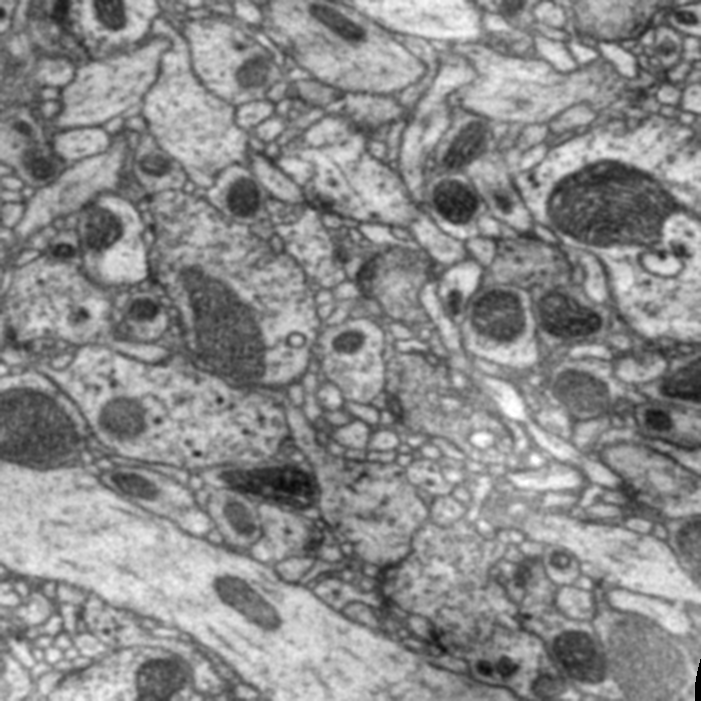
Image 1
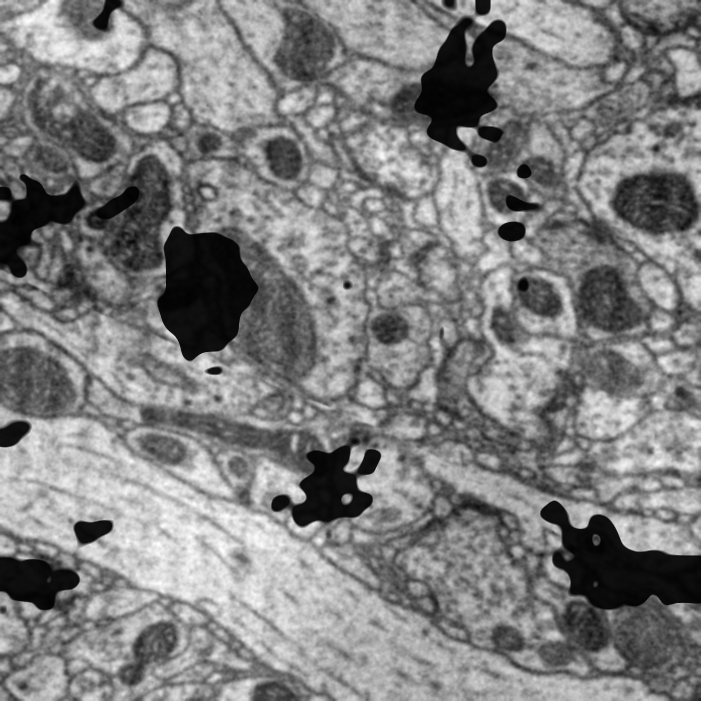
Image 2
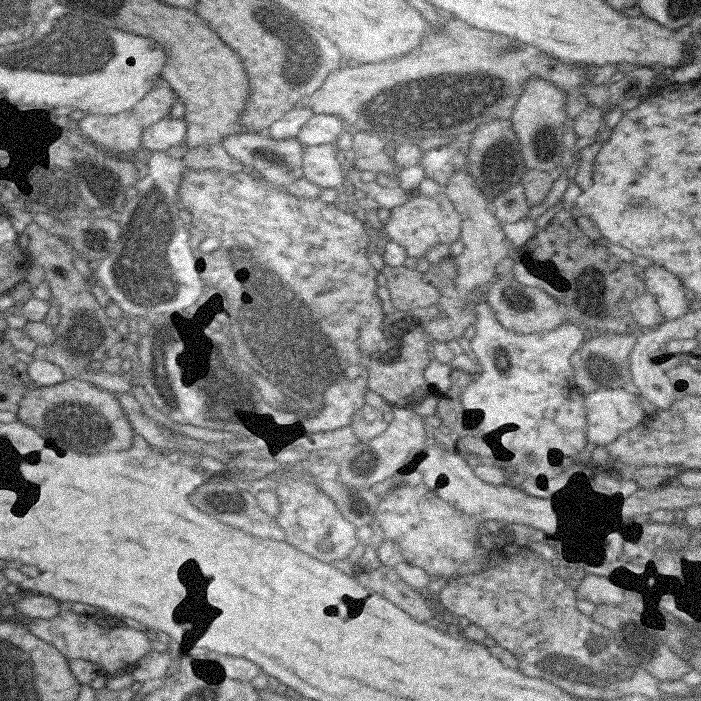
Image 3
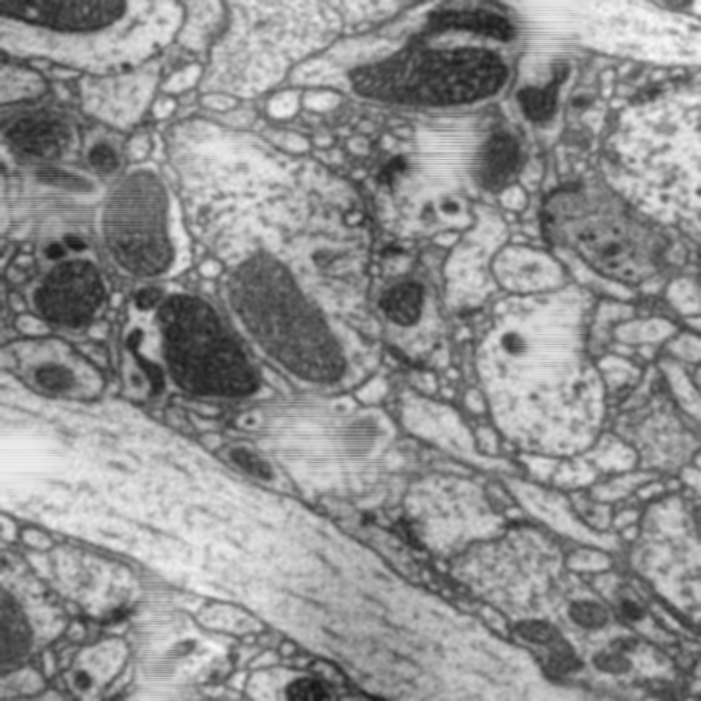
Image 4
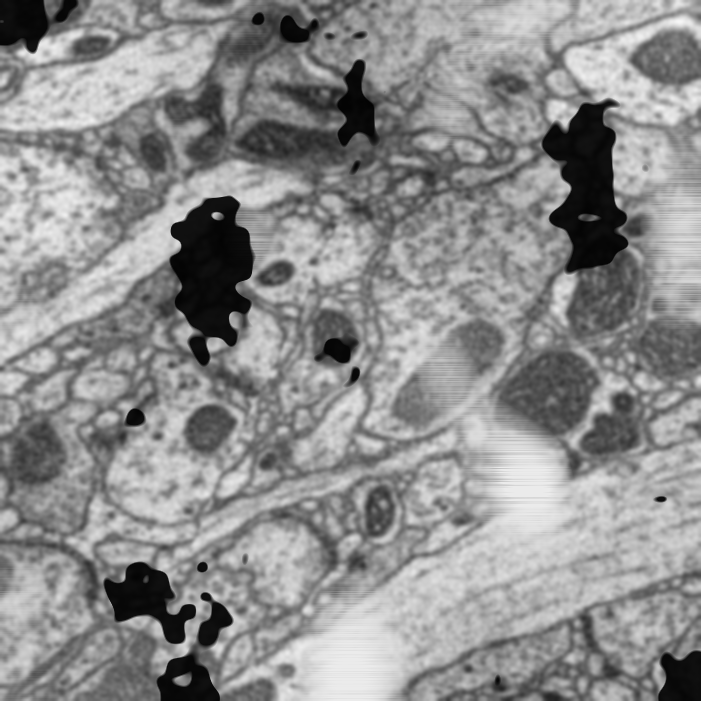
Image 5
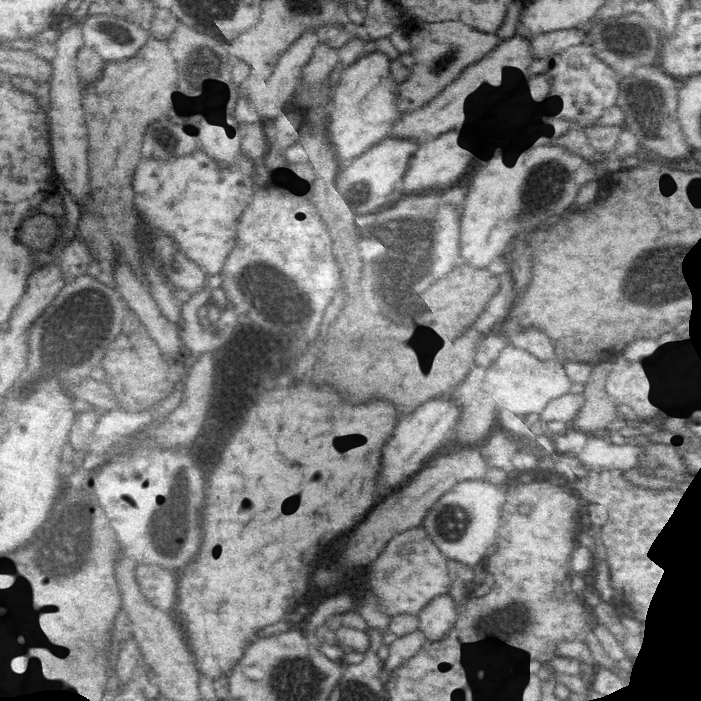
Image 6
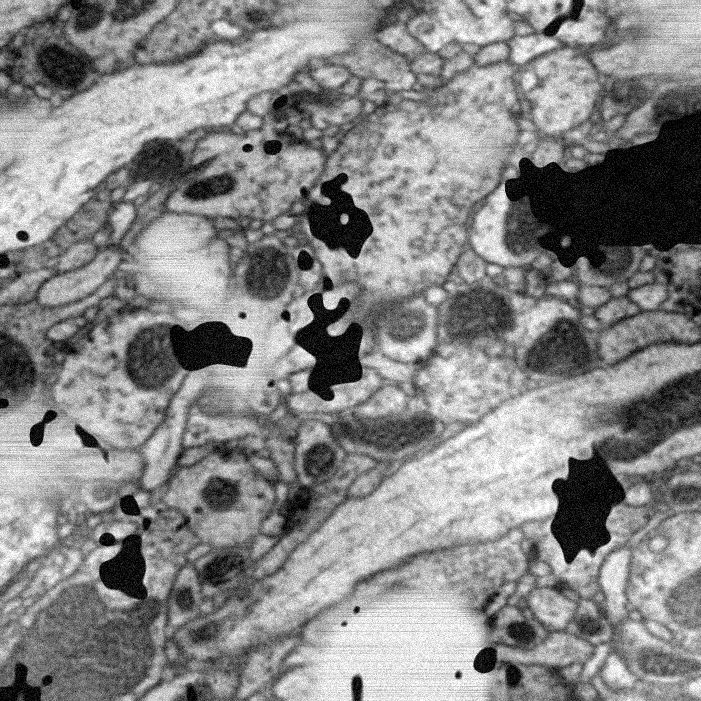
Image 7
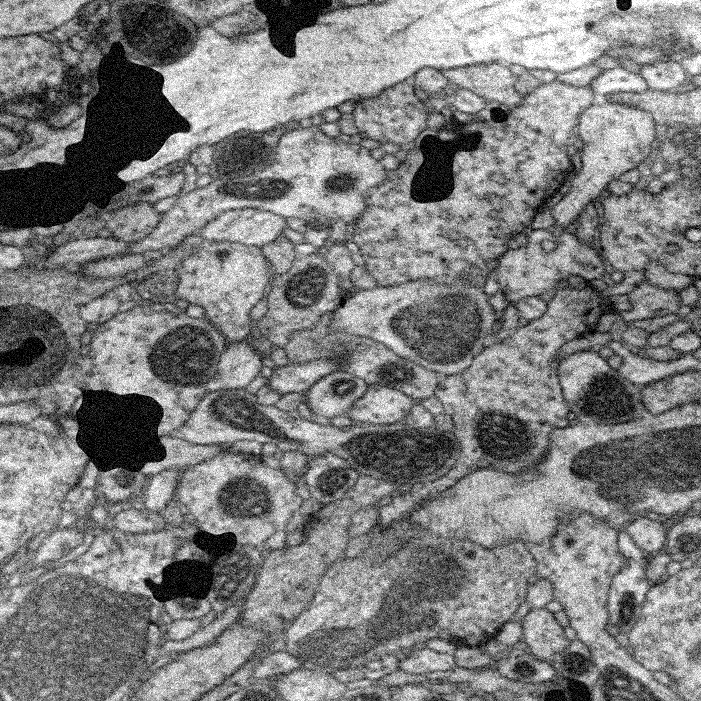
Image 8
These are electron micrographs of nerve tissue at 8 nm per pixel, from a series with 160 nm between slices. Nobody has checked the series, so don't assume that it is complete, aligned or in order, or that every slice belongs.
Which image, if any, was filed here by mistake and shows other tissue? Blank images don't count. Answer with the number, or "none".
6

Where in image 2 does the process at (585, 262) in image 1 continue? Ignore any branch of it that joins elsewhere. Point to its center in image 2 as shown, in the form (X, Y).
(655, 287)

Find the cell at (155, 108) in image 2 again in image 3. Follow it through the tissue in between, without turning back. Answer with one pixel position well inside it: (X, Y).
(168, 133)

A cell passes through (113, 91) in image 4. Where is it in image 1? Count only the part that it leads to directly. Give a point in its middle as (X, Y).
(102, 89)

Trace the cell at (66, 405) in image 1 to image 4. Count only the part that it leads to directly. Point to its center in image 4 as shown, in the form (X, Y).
(51, 366)

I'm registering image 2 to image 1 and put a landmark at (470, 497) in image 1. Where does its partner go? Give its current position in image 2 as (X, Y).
(513, 484)

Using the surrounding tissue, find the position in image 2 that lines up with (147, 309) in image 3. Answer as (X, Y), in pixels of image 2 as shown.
(131, 284)

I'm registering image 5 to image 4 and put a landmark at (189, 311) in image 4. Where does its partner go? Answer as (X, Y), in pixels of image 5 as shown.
(550, 359)

